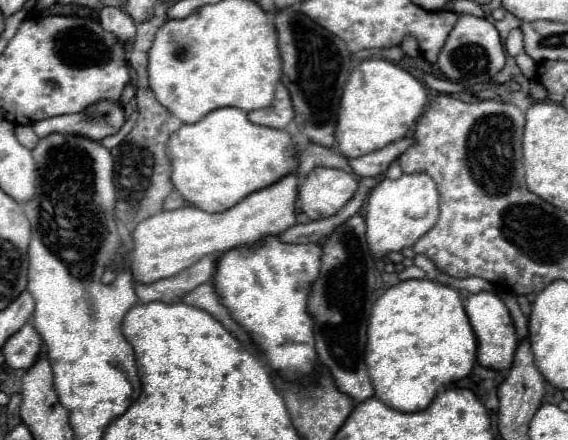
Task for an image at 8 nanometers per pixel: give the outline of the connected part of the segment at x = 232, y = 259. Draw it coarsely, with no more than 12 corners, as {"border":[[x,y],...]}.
{"border":[[239,246],[215,292],[287,380],[315,372],[321,246]]}

